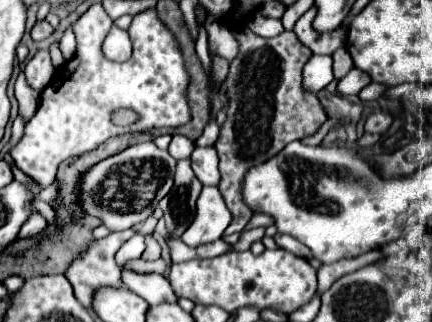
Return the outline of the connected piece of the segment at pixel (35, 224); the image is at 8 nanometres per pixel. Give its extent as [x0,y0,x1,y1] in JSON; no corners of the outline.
[19,214,47,238]

